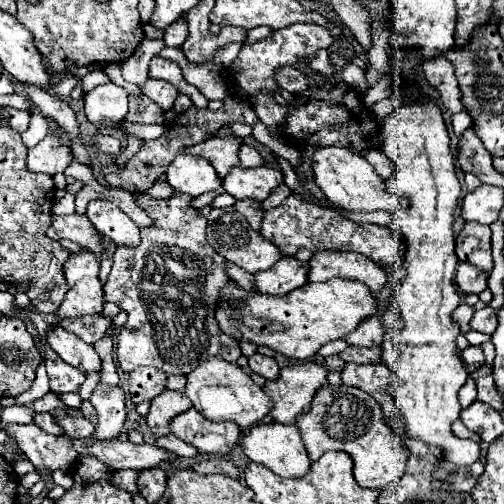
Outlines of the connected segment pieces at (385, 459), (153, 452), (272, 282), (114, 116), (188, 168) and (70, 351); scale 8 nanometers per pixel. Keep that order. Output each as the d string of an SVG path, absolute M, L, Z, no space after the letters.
M322 384L312 398L310 412L300 416L296 422L308 456L316 462L328 450L342 450L352 456L353 475L360 486L382 490L390 482L396 482L404 476L408 448L392 436L392 428L386 424L380 404L358 386L346 384Z
M72 440L76 444L76 452L78 454L92 454L100 460L106 460L106 464L110 464L116 470L122 468L132 468L132 470L148 470L158 466L162 460L168 458L178 458L174 452L166 450L166 448L158 448L154 444L132 444L132 442L120 442L120 440L112 440L112 442L102 442L102 444L94 444L88 450L84 448L84 440Z
M282 256L272 268L256 274L256 288L264 294L284 296L308 282L308 262Z
M112 82L84 94L84 110L90 124L100 130L114 128L128 112L128 92Z
M176 156L168 166L166 176L174 192L182 192L192 198L222 186L222 178L214 172L212 164L194 156Z
M60 326L48 334L48 344L52 346L52 350L56 350L56 354L66 364L82 370L84 374L102 370L102 362L100 362L96 350Z

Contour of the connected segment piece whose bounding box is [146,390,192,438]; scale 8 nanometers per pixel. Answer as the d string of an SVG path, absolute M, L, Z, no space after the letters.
M164 390L162 394L158 394L152 400L146 422L148 422L148 426L150 426L150 430L154 432L156 438L168 436L172 418L186 412L186 410L190 410L190 408L192 408L192 402L188 400L188 396L184 392Z

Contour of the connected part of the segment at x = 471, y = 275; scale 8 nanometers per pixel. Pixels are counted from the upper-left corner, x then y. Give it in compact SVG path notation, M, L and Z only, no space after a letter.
M458 264L458 270L456 270L456 284L458 288L468 294L468 292L474 292L474 294L480 294L482 290L488 288L486 284L486 274L482 274L474 264Z

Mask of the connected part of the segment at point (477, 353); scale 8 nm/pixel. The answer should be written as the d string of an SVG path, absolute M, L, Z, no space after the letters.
M472 346L472 348L466 348L464 352L462 352L462 360L464 360L464 364L468 364L468 366L478 366L478 364L484 364L484 352L482 352L482 348L480 346Z

